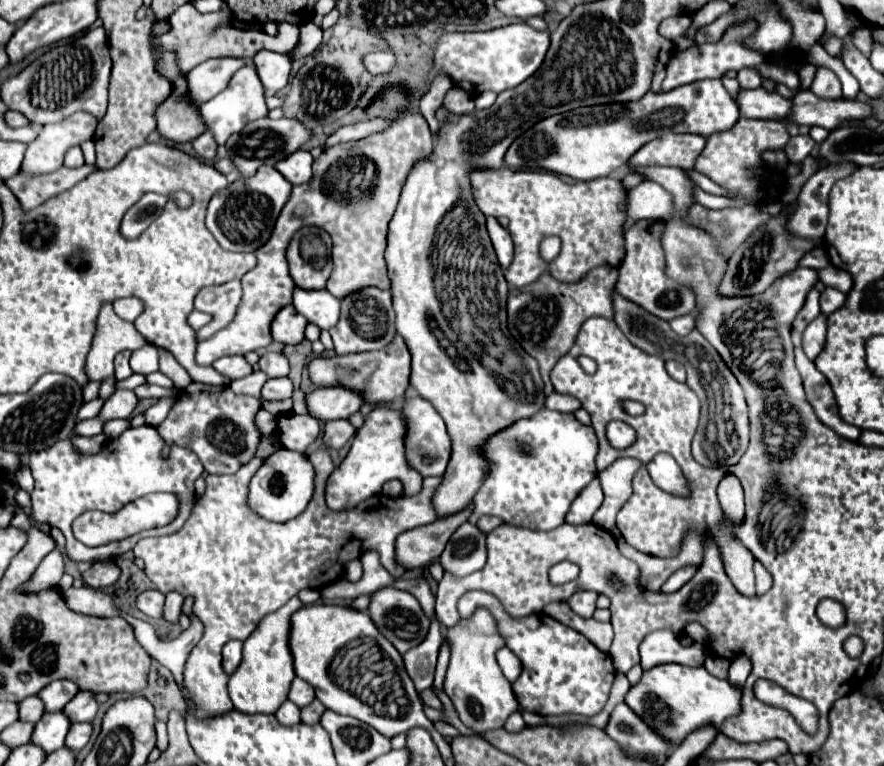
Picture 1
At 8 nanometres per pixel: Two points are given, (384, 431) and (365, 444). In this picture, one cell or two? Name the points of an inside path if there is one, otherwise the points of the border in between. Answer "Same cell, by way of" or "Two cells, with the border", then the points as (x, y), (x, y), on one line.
Same cell, by way of (375, 438)

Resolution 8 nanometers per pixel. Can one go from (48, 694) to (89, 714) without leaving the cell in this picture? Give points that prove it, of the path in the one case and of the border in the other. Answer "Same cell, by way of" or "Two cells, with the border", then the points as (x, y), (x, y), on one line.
Two cells, with the border (64, 709), (65, 706), (75, 697), (75, 694), (77, 694), (77, 692), (80, 692), (80, 690)

